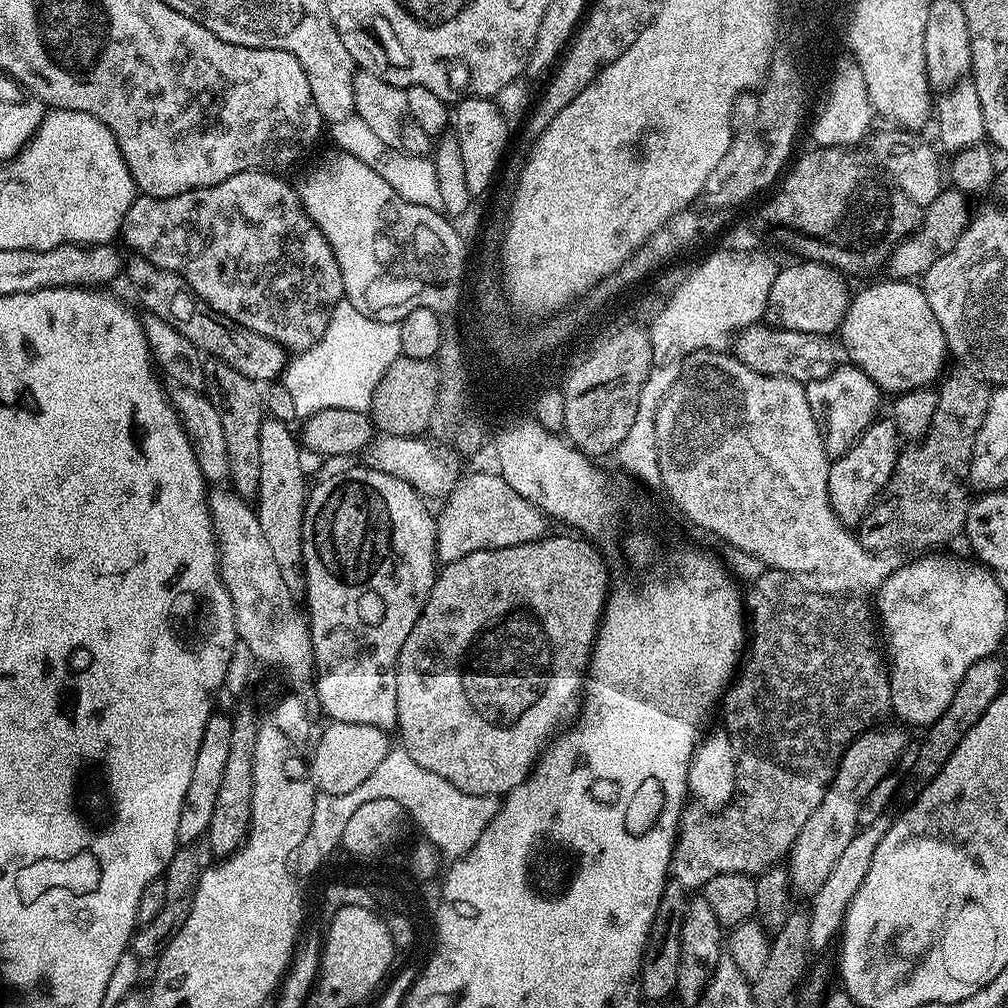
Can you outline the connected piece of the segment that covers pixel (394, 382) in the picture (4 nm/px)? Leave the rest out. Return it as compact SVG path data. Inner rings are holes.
M399 356L382 374L374 390L370 415L377 433L386 436L420 436L436 416L439 375L431 360Z

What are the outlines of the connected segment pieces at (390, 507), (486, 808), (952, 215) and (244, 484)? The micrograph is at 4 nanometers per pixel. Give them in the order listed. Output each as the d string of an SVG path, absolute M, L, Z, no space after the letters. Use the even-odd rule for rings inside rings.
M357 466L348 468L345 472L336 472L328 476L316 489L307 493L304 502L304 521L301 524L302 558L304 559L304 585L308 592L308 634L312 639L312 666L314 669L314 689L320 708L332 722L347 724L365 724L378 726L385 730L396 728L398 714L398 682L396 681L396 663L402 650L402 642L410 638L410 630L414 630L414 622L422 614L428 601L430 590L438 575L436 558L436 520L428 513L425 497L418 495L406 482L394 478L390 474L382 474L373 468Z
M420 766L420 821L417 822L417 829L441 857L465 856L478 842L482 830L486 830L494 814L498 814L501 803L498 796L466 794L446 778L434 774L434 770Z
M948 186L941 190L938 198L934 198L934 202L930 202L923 209L916 231L911 236L904 237L891 252L887 253L887 275L893 280L916 282L926 275L930 266L934 266L934 262L938 262L938 258L950 254L958 238L968 229L970 219L968 200L969 197L955 186Z
M211 358L204 360L204 392L214 410L218 410L222 431L226 433L230 488L243 498L255 497L258 490L258 430L266 419L266 412L264 400L256 388L259 388L257 381L246 378L246 374L238 374L238 370L226 366L226 362Z

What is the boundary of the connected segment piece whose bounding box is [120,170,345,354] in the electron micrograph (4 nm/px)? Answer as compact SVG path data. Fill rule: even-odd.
M253 170L234 174L230 178L226 178L226 182L218 182L212 188L195 188L170 198L137 195L136 199L132 201L130 210L126 210L126 218L122 222L120 231L122 240L125 240L132 247L131 251L135 255L146 258L162 270L170 270L183 276L185 285L195 292L201 300L206 301L215 312L219 312L227 320L234 321L240 327L250 330L254 334L270 338L289 353L299 354L314 347L322 338L326 326L332 321L334 306L340 300L345 299L344 283L342 282L342 270L338 270L338 262L334 258L334 250L330 246L330 242L326 242L322 230L318 230L318 226L314 226L314 222L301 206L297 189L293 185L291 188L280 176L283 175L273 174L268 170Z

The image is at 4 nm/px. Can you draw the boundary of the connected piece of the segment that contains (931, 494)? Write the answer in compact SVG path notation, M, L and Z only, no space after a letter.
M967 370L959 371L952 373L949 371L943 377L938 388L940 401L932 418L931 428L920 437L918 442L901 451L899 458L896 459L890 482L872 501L871 508L860 521L858 539L867 552L888 554L891 548L932 550L935 549L932 548L935 544L948 544L955 536L959 537L963 533L970 503L969 489L966 487L968 467L972 461L976 431L982 426L982 418L986 418L992 392L989 385L979 376Z

